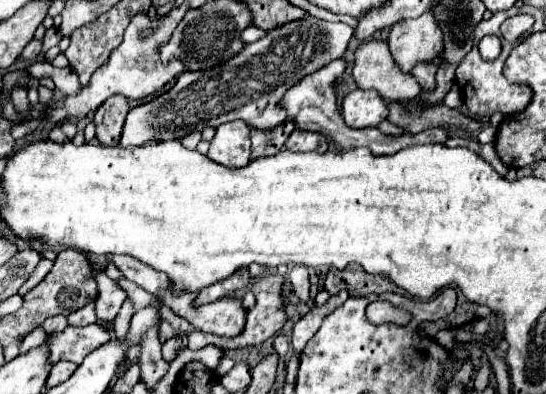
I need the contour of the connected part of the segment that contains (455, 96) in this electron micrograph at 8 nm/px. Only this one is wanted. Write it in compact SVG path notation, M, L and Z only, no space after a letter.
M453 84L451 90L447 92L447 96L445 96L445 106L447 106L447 108L459 108L459 106L463 106L463 92L459 90L457 84Z

